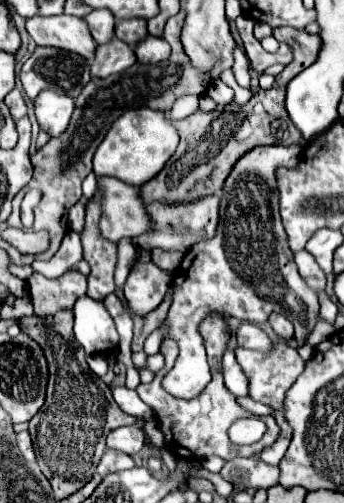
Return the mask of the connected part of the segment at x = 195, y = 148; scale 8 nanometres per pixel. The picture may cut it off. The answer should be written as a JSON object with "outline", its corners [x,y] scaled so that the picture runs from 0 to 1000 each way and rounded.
{"outline":[[[843,52],[802,56],[797,76],[808,83],[831,83],[855,99],[855,119],[802,151],[802,171],[785,179],[750,179],[733,199],[692,215],[692,211],[657,211],[645,223],[622,219],[610,227],[599,223],[564,223],[558,231],[535,239],[512,239],[506,254],[523,266],[523,286],[500,314],[483,322],[483,330],[453,346],[442,358],[430,358],[407,378],[413,394],[424,406],[448,398],[488,398],[488,402],[523,402],[523,398],[564,398],[581,390],[622,386],[628,378],[645,374],[669,334],[680,322],[715,302],[744,290],[785,290],[785,286],[814,286],[814,290],[878,290],[890,294],[890,278],[878,266],[855,254],[843,231],[831,227],[826,215],[826,187],[831,187],[831,163],[843,163],[866,143],[895,135],[901,127],[919,123],[924,103],[936,95],[936,76],[895,68],[890,60],[860,60]]]}

